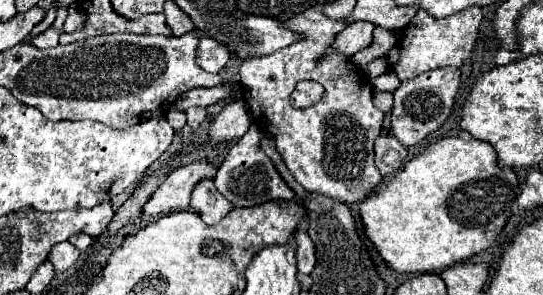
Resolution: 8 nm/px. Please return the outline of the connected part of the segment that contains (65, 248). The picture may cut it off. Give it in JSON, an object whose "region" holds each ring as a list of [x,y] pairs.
{"region":[[[69,241],[57,243],[57,245],[51,249],[51,253],[49,253],[49,261],[53,263],[55,273],[67,271],[69,267],[75,265],[77,259],[79,259],[79,251],[77,251],[77,247],[71,245]]]}

